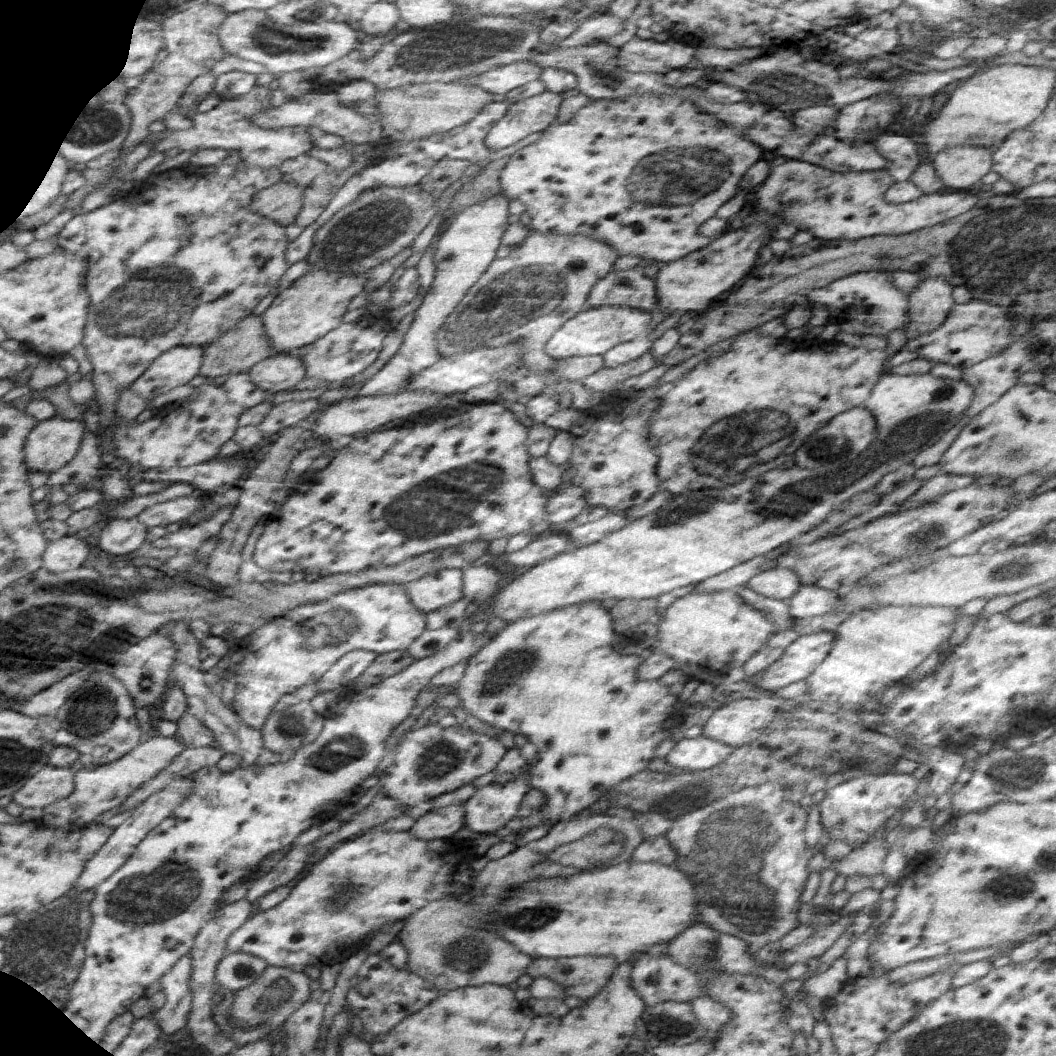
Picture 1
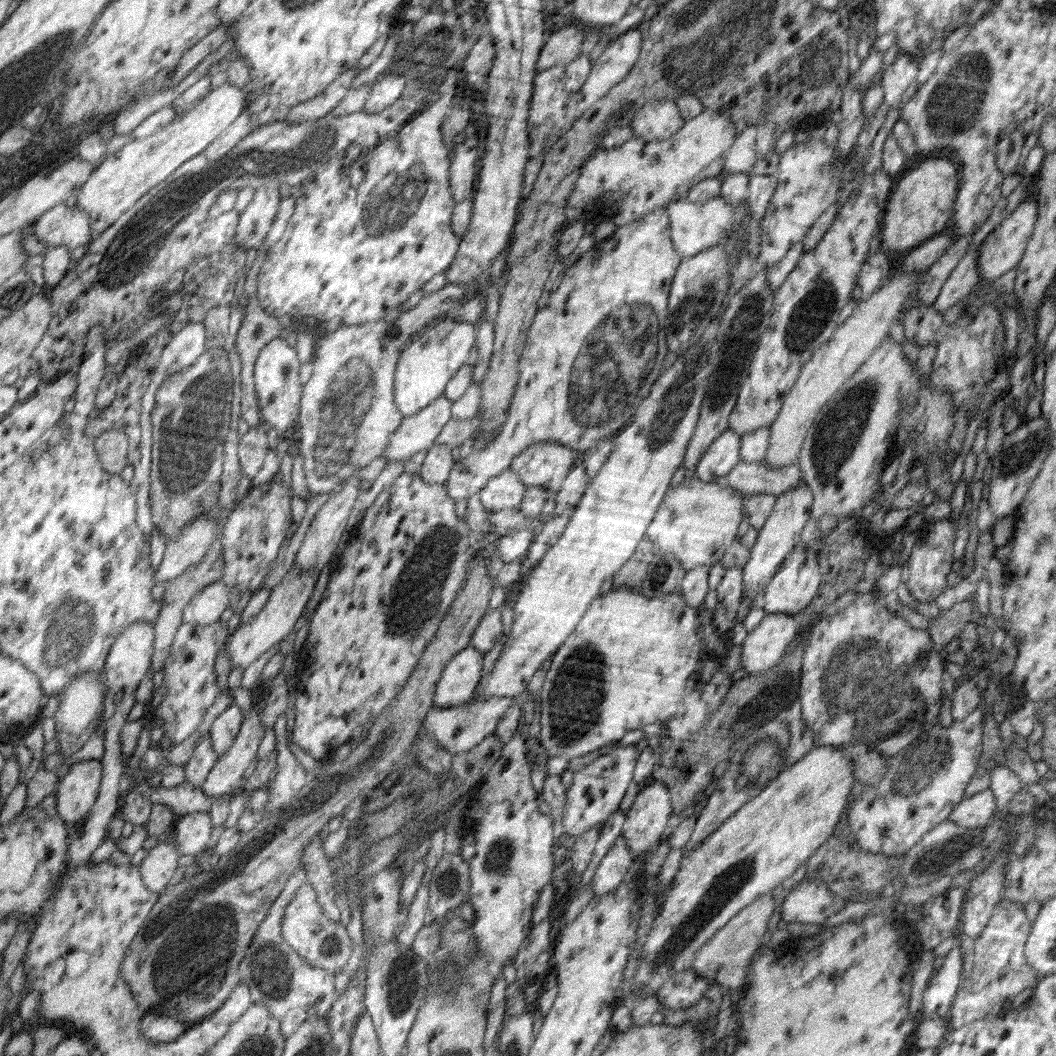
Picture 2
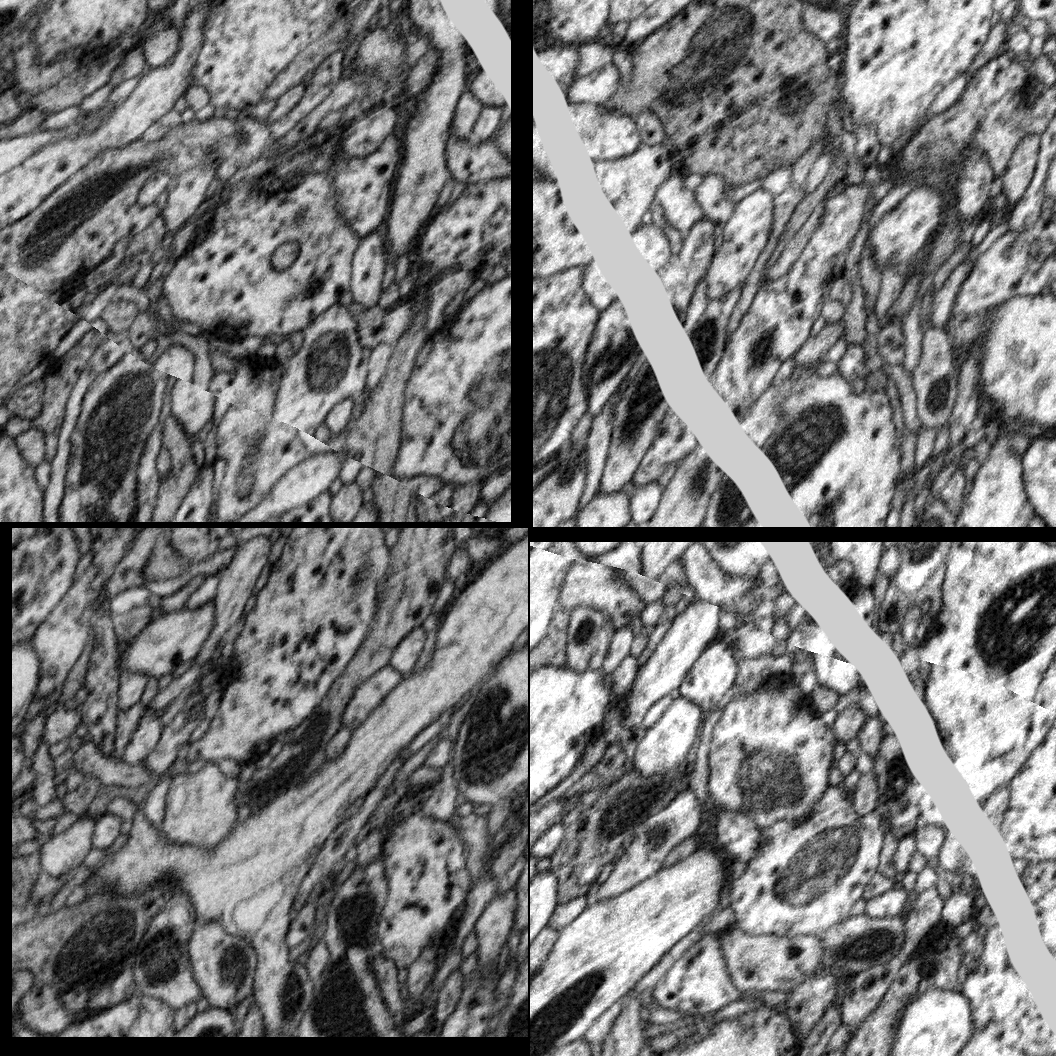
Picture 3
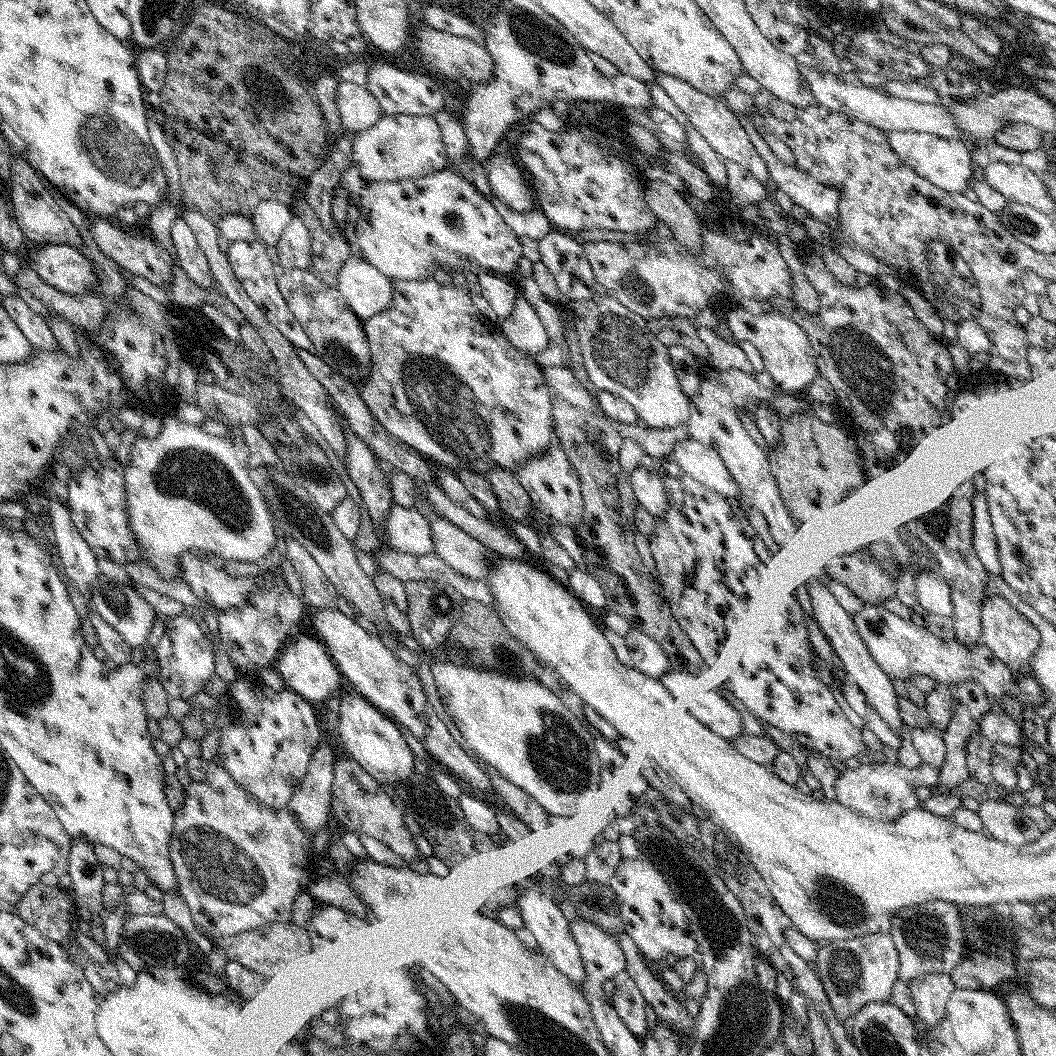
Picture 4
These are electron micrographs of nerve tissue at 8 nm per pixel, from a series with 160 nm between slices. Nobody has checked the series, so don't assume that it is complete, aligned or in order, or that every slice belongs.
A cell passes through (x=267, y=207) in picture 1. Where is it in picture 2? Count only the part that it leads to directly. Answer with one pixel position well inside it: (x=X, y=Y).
(x=112, y=447)

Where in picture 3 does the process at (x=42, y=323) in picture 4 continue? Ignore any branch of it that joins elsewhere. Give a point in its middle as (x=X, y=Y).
(x=942, y=304)

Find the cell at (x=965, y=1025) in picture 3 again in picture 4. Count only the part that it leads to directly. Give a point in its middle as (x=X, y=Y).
(x=165, y=1029)

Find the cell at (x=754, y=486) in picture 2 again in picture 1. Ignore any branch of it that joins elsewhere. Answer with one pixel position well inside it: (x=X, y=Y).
(x=776, y=611)

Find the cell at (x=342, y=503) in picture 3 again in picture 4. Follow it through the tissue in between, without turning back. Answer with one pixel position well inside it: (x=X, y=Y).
(x=646, y=486)

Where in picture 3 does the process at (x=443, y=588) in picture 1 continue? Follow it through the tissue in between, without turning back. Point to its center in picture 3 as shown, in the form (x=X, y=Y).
(x=367, y=698)

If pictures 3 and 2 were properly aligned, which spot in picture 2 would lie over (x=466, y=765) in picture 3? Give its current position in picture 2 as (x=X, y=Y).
(x=551, y=736)

